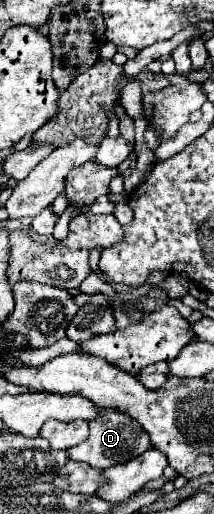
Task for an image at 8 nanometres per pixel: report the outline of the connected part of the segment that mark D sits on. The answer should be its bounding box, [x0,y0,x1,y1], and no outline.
[68,410,152,470]

